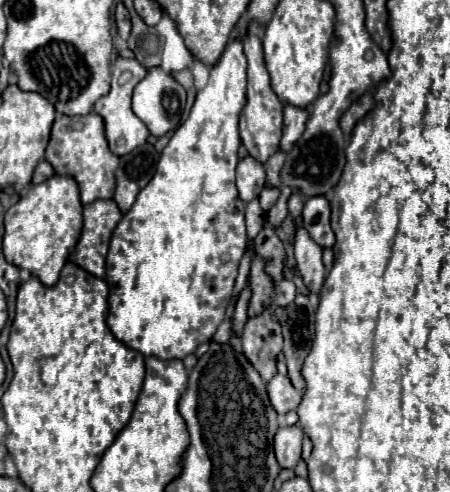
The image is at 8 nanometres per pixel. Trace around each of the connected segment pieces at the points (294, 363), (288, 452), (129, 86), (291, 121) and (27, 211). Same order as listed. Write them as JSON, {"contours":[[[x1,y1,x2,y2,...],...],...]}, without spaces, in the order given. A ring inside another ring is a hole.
{"contours":[[[298,294,292,304,286,306,280,326,284,334,284,354,288,364,288,378,292,386,302,392,304,390,304,378,300,374,302,364,312,348,314,342,314,320,316,320,316,308,310,304,306,294]],[[298,426,278,428,274,436,274,452,276,460,282,468,294,470,302,458,302,430]],[[118,56,112,66,112,90,106,96,102,96,100,100,96,100,96,104,94,104,94,112,104,120,104,132,106,132,110,150,116,156,124,156,124,154,132,152,134,148,142,146,148,138,146,124,132,110,134,88,138,86,138,82,142,82,146,78,146,74,148,74,148,70,138,60]],[[284,106,284,136,280,140,280,150,284,154,288,154,294,146,294,142,302,136,306,120,308,120,306,110,294,108,294,106]],[[52,176,42,184,30,186,28,194,10,206,4,214,2,248,8,264,28,270,44,286,58,282,60,270,68,262,68,256,76,248,82,232,82,204,76,180,68,176]]]}

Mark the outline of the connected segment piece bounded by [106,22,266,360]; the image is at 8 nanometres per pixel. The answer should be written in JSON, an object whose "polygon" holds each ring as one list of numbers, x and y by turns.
{"polygon":[[252,22,242,26,236,36,230,38,220,62,210,72,208,84,196,94,188,120,174,132,168,146,162,150,154,178,138,194,136,204,128,214,124,214,110,240,106,256,106,282,110,286,108,326,124,346,144,356,182,360,192,354,200,344,212,338,224,320,234,290,238,262,246,250,244,208,248,202,258,198,266,182,264,166,256,164,250,156,238,164,238,122,248,100,244,38,250,24]]}

